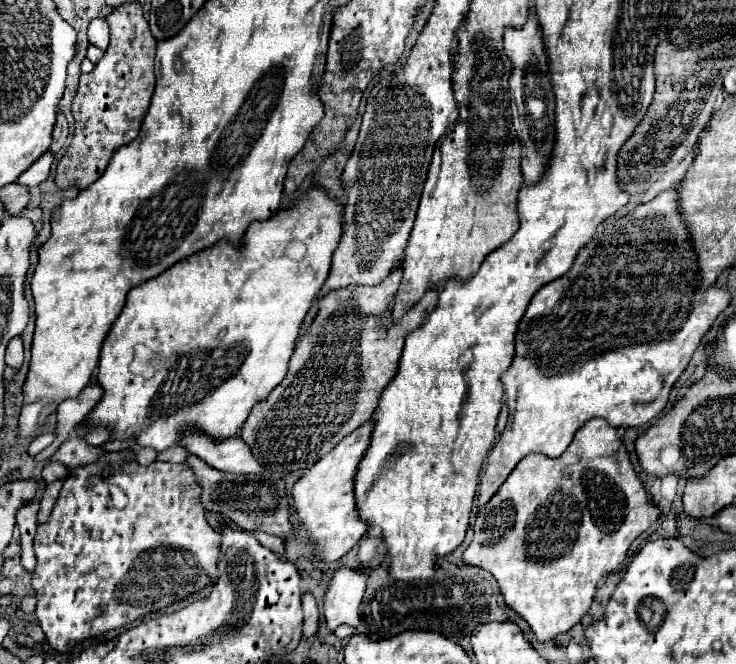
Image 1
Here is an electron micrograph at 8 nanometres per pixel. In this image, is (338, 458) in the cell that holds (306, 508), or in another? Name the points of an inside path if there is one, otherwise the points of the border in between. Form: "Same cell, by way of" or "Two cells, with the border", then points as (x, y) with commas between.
Same cell, by way of (320, 487)

